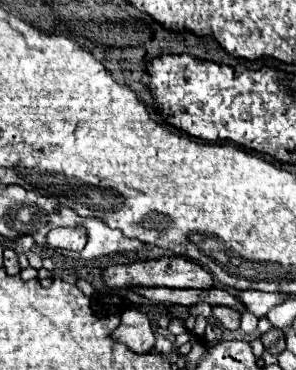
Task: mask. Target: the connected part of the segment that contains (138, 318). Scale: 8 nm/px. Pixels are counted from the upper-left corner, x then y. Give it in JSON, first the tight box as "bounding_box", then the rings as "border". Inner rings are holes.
{"bounding_box":[112,310,154,354],"border":[[[126,310],[122,314],[122,322],[114,330],[112,338],[138,354],[146,354],[154,348],[154,332],[150,320],[138,310]]]}

